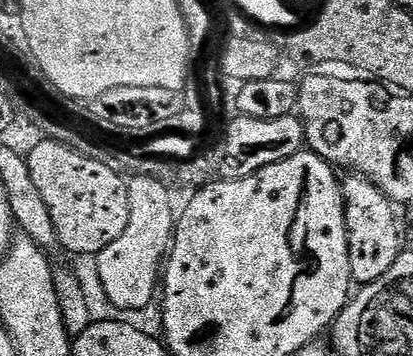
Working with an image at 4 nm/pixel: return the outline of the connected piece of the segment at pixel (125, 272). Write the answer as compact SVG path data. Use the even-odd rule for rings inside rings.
M132 175L127 180L127 193L129 194L129 226L125 226L121 238L109 242L109 246L105 246L105 250L99 252L98 259L102 285L110 302L113 302L120 312L134 314L142 308L149 307L154 296L156 299L161 269L164 267L165 257L170 253L171 241L175 234L177 212L176 209L171 209L172 189L157 182L155 178Z

